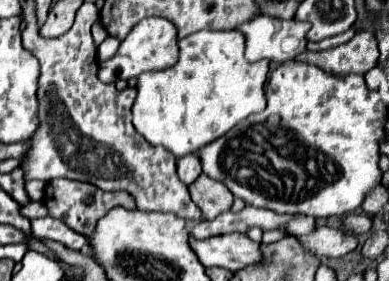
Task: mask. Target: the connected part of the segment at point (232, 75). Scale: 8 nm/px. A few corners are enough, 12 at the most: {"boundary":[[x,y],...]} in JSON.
{"boundary":[[240,31],[180,39],[132,125],[180,159],[264,111]]}

